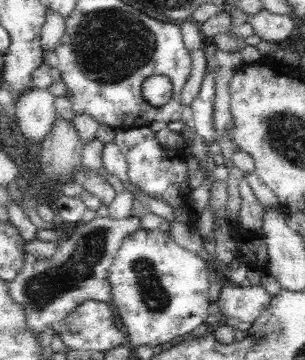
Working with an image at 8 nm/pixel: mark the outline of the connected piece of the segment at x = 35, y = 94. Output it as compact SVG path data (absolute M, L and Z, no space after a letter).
M25 87L17 92L16 125L21 134L38 144L55 120L54 96L47 89Z

